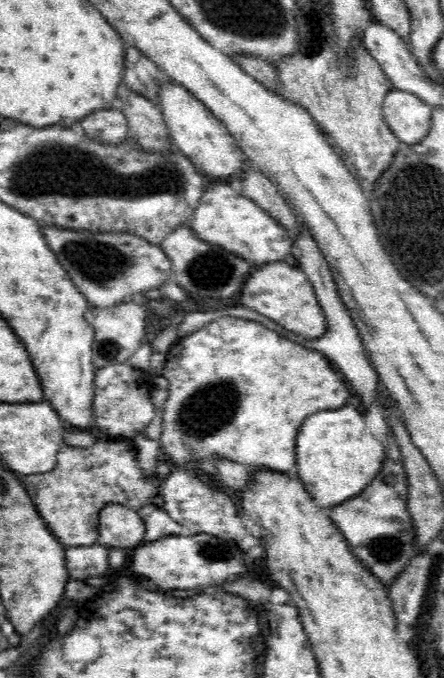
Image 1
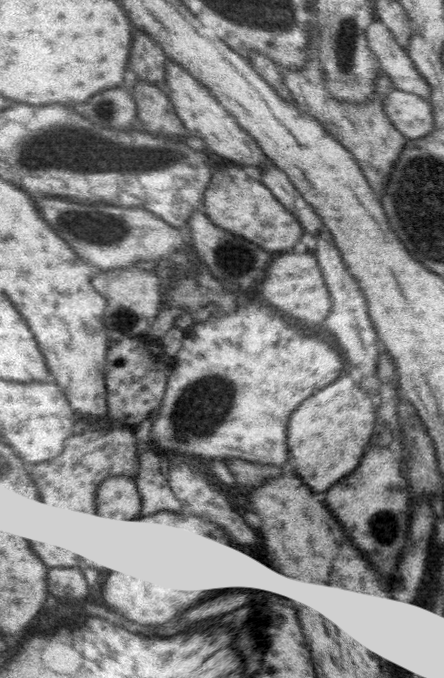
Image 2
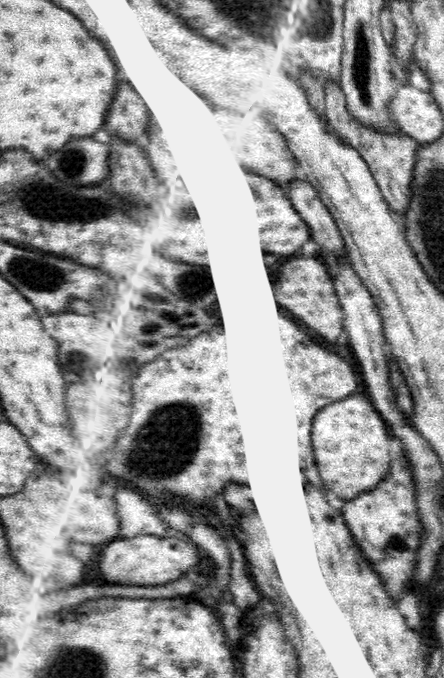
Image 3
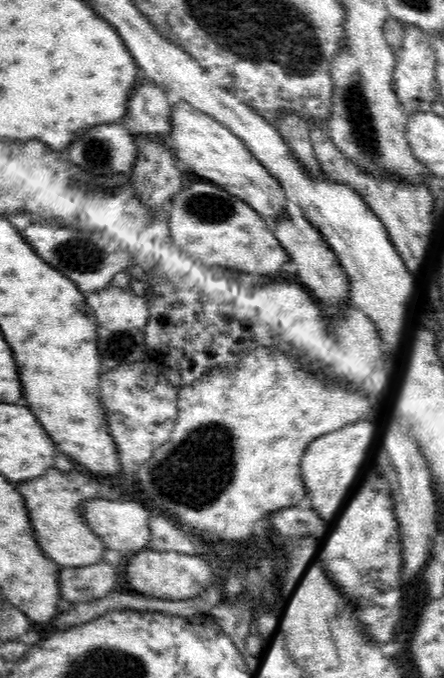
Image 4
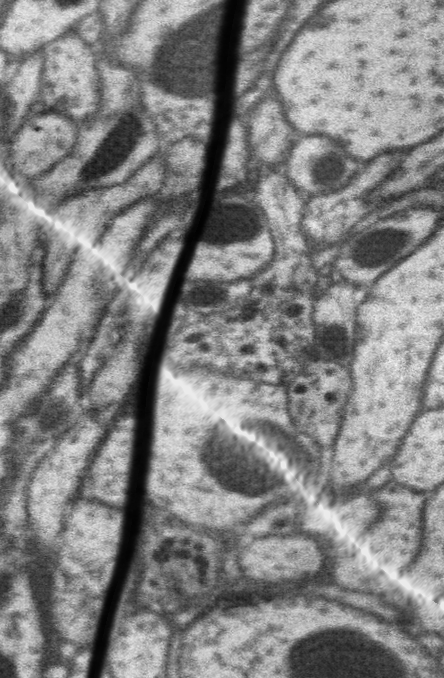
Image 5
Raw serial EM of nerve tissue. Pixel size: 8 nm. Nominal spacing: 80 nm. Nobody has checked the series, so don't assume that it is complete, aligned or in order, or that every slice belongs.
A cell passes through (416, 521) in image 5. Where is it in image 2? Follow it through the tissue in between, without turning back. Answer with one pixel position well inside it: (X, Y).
(68, 485)

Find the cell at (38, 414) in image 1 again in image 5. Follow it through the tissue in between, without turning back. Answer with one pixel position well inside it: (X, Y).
(441, 441)

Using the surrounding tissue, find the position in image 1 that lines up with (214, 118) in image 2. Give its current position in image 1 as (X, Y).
(209, 142)

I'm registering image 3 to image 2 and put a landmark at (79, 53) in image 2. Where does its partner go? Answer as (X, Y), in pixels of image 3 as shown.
(54, 92)

